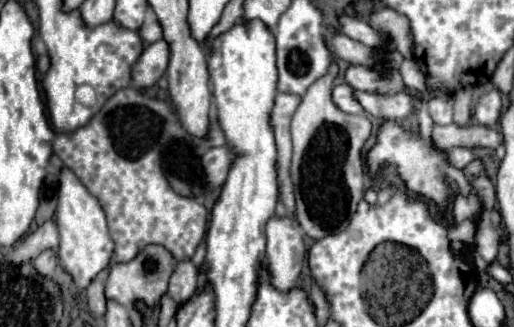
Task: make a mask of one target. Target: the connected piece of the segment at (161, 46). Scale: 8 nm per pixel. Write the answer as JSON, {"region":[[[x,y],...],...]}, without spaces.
{"region":[[[164,39],[150,43],[140,53],[138,61],[132,65],[132,85],[136,89],[154,87],[156,81],[168,69],[168,59],[170,59],[170,47]]]}

